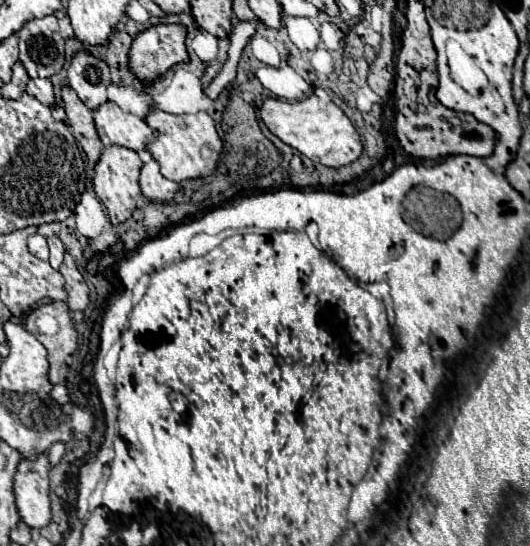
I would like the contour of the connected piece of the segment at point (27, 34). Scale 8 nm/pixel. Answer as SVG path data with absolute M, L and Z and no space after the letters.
M54 16L26 22L18 30L18 42L20 60L24 62L30 78L54 76L64 66L64 38Z

